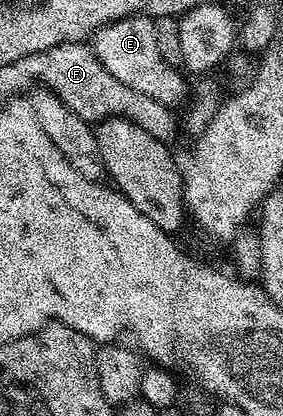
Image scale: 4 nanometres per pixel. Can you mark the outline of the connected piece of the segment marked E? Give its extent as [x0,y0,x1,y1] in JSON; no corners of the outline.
[90,16,190,106]

